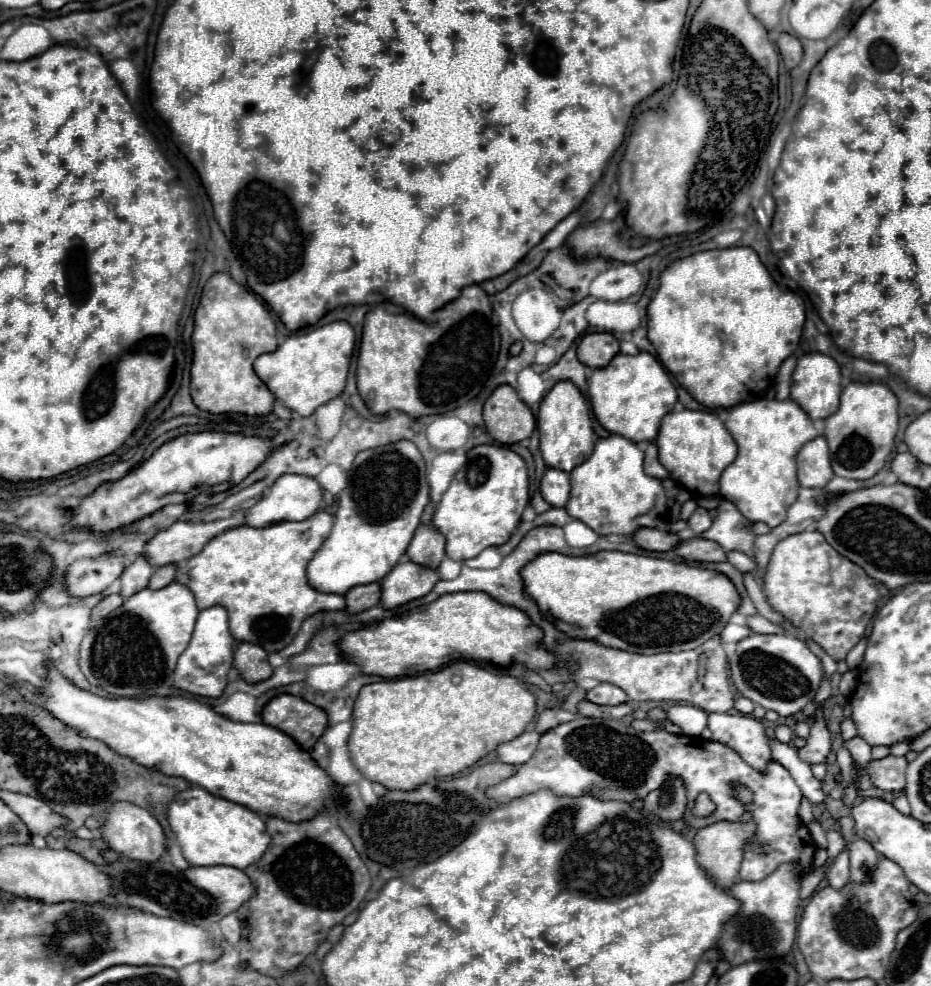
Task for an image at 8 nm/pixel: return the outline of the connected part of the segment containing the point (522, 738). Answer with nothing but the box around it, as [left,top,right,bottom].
[496,730,540,766]

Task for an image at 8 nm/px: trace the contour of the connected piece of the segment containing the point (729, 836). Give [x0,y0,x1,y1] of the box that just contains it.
[694,812,756,888]

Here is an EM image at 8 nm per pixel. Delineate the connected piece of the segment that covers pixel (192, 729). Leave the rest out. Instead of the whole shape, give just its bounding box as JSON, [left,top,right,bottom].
[10,662,336,822]

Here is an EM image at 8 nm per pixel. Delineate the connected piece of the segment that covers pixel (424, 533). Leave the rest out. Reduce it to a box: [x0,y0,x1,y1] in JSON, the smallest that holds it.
[406,524,444,566]

